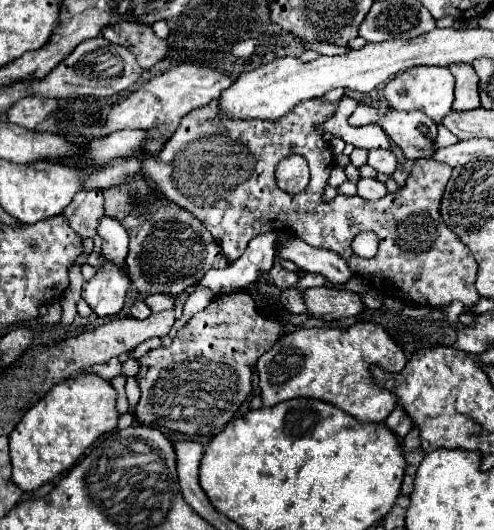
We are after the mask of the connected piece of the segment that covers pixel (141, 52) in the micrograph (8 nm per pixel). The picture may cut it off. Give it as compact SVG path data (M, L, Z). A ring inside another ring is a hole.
M119 22L103 30L103 38L121 44L135 54L135 60L143 68L151 68L157 60L165 58L167 42L157 38L151 26L135 22Z

